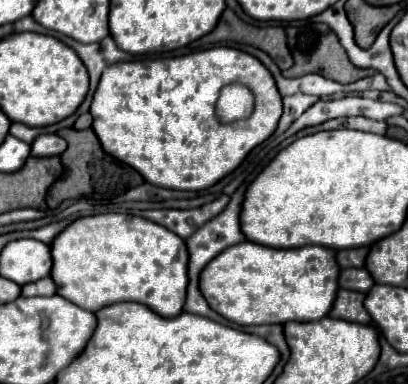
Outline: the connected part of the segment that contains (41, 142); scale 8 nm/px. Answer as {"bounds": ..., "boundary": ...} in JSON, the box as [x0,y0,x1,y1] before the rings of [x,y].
{"bounds":[32,133,66,157],"boundary":[[[42,133],[32,143],[34,157],[52,157],[52,155],[62,155],[64,151],[66,151],[66,141],[54,133]]]}

